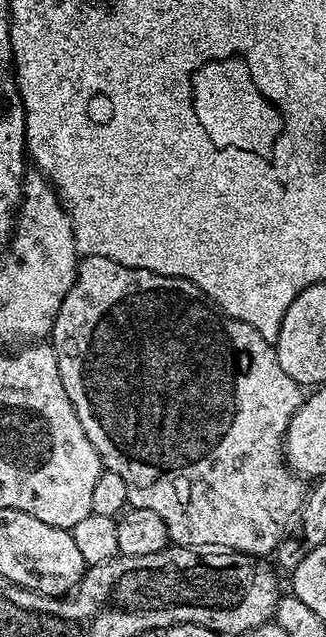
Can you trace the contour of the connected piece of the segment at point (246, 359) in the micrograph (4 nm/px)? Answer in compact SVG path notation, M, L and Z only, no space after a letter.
M87 254L79 257L74 286L68 296L64 296L60 312L56 312L52 345L60 368L60 380L64 380L64 392L68 392L68 400L72 400L76 416L80 416L84 436L92 440L92 448L96 448L103 467L119 474L124 479L124 484L128 484L130 506L156 512L156 516L164 520L170 542L175 546L217 548L223 552L251 556L273 555L277 551L278 545L287 537L286 525L295 521L302 503L306 501L308 486L290 469L284 453L286 433L292 416L302 407L304 390L280 368L275 343L264 340L264 336L260 336L256 328L222 313L217 306L207 301L196 284L188 280L116 264L116 260L108 260L108 256Z

